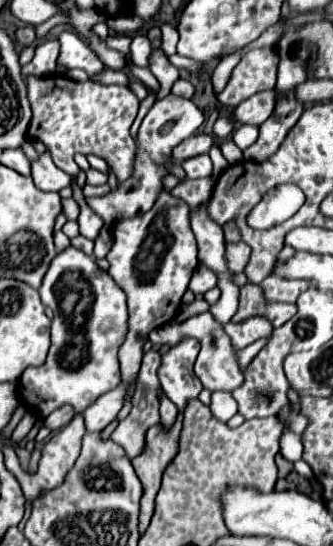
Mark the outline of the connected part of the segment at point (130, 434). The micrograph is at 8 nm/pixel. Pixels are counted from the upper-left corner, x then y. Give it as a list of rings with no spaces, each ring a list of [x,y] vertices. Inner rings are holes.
[[[152,349],[144,355],[142,369],[136,381],[136,391],[132,397],[132,411],[130,415],[118,423],[118,427],[112,433],[112,441],[116,441],[120,447],[124,447],[126,455],[132,459],[142,453],[144,449],[144,435],[148,427],[160,421],[158,415],[158,365],[162,365],[160,351]]]

